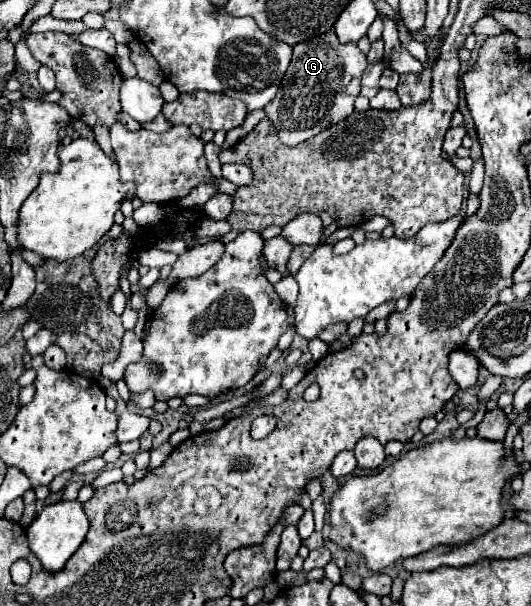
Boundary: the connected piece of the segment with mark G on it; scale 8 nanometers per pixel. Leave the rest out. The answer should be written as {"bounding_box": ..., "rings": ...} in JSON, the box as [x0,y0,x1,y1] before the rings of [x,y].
{"bounding_box":[265,31,365,147],"rings":[[[333,31],[293,47],[293,59],[279,87],[279,95],[265,107],[265,117],[271,119],[281,143],[293,147],[351,115],[365,67],[365,53],[355,43],[339,43]]]}

